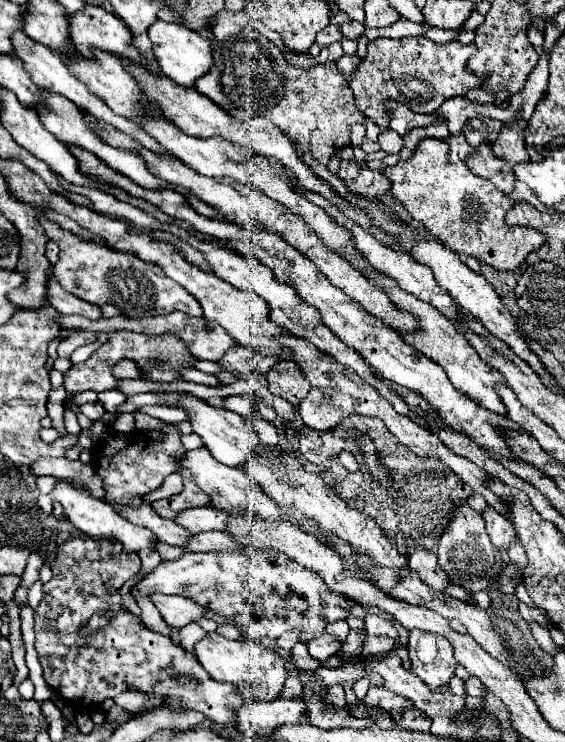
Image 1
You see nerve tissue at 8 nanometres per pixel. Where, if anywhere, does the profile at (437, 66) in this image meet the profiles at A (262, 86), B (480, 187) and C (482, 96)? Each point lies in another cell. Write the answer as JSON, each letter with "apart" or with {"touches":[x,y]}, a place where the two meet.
{"A":{"touches":[355,102]},"B":"apart","C":{"touches":[471,88]}}

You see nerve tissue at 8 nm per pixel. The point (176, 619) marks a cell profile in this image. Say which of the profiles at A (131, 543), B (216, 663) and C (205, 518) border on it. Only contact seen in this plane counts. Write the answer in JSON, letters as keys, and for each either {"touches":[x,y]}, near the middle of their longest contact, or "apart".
{"A":"apart","B":"apart","C":"apart"}

